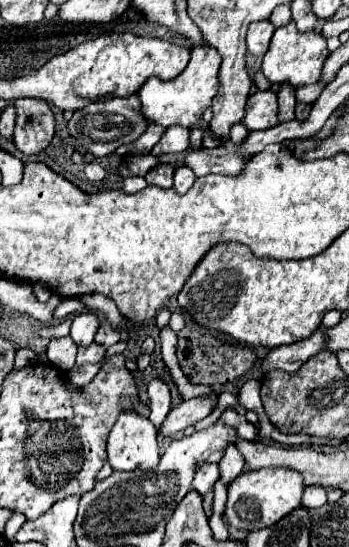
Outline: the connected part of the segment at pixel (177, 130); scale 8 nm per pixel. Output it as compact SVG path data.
M171 125L169 127L169 147L163 145L155 145L153 147L153 155L163 155L163 153L179 153L187 149L187 129L179 127L179 125Z

